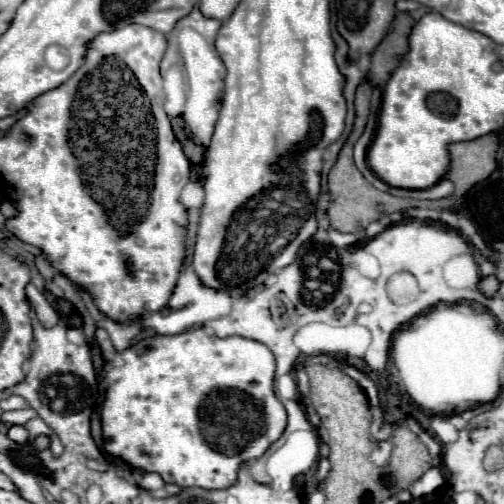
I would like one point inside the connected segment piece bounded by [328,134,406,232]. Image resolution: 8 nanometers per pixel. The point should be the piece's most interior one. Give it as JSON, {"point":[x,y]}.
{"point":[354,203]}

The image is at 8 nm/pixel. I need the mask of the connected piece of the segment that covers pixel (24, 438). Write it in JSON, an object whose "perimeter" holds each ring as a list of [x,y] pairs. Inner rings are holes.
{"perimeter":[[[10,426],[6,434],[16,444],[26,444],[28,442],[28,430],[24,426]]]}

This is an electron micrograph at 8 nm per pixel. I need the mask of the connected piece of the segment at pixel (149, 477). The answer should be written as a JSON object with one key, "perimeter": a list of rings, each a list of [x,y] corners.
{"perimeter":[[[146,472],[146,474],[142,476],[142,480],[140,480],[140,486],[142,486],[144,490],[160,490],[160,488],[164,488],[164,486],[166,486],[166,482],[162,480],[162,476],[160,476],[160,474]]]}

